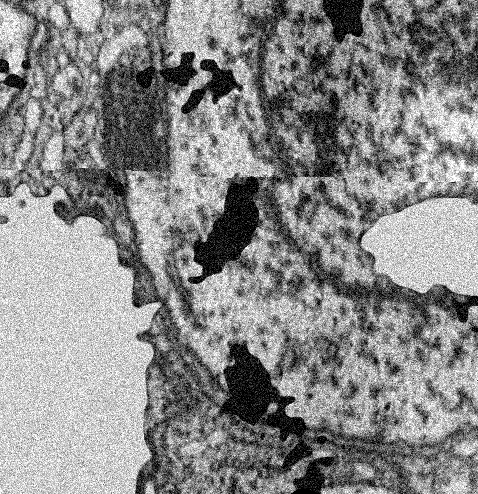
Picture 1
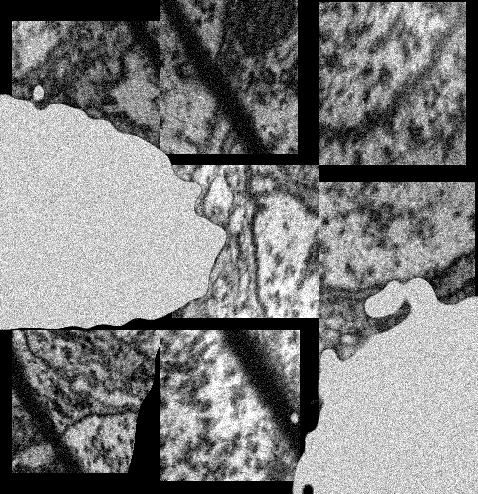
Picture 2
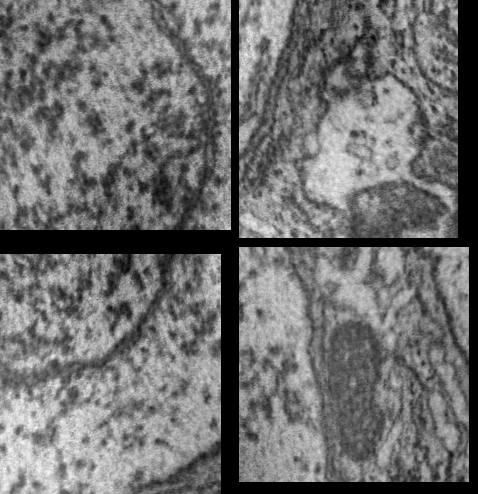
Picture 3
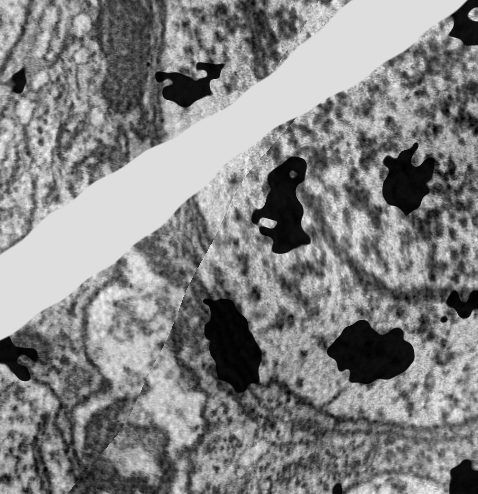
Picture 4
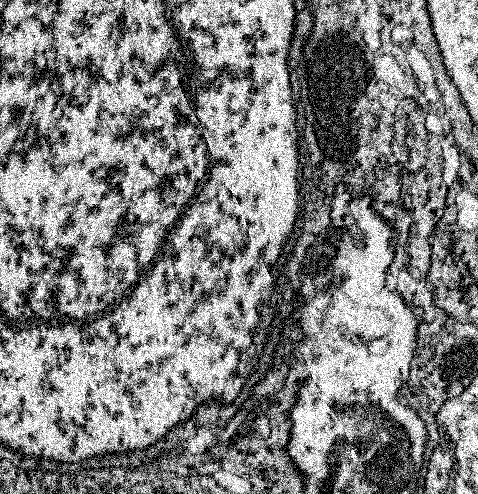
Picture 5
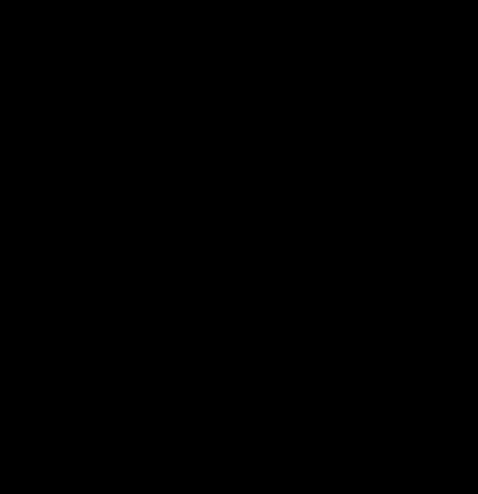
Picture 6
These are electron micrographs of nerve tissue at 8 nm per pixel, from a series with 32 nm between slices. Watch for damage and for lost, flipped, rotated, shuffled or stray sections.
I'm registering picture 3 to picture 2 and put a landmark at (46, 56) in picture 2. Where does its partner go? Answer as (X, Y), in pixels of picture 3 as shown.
(250, 143)

